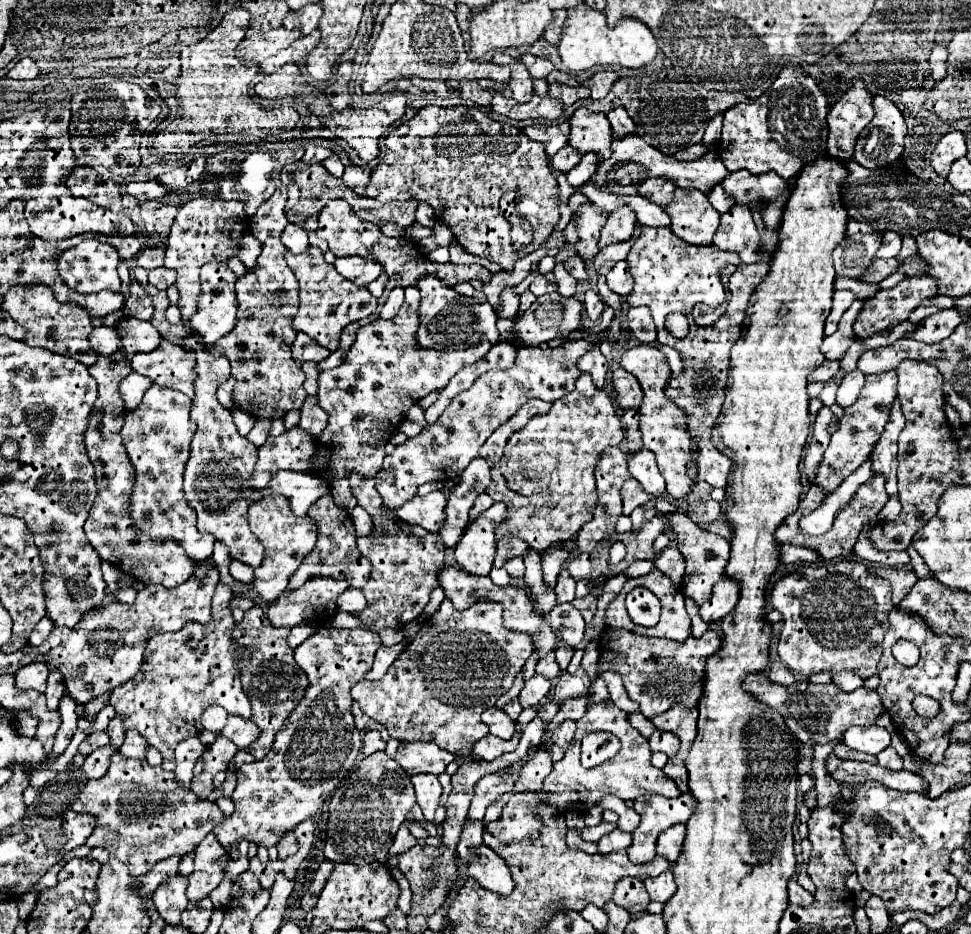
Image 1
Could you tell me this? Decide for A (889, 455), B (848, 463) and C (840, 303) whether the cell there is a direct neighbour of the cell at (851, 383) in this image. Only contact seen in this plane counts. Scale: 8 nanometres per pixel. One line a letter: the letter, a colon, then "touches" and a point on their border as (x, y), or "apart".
A: apart
B: touches (858, 393)
C: apart

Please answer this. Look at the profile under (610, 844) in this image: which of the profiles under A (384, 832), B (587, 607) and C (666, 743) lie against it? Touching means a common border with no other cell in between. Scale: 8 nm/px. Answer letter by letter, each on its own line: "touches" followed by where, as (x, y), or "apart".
A: apart
B: apart
C: apart

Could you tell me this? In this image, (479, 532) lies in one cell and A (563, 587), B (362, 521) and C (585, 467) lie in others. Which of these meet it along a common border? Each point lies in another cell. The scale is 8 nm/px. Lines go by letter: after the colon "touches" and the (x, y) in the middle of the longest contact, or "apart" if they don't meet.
A: apart
B: apart
C: touches (503, 520)

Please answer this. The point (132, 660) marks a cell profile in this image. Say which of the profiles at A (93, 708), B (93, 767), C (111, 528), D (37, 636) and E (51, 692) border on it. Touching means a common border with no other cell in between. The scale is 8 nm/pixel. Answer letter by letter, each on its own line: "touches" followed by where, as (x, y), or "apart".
A: touches (96, 697)
B: apart
C: touches (169, 587)
D: touches (46, 637)
E: touches (62, 675)

